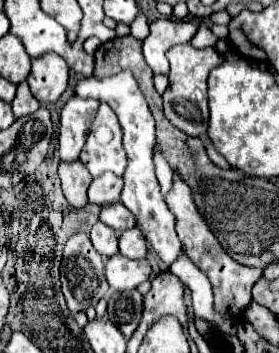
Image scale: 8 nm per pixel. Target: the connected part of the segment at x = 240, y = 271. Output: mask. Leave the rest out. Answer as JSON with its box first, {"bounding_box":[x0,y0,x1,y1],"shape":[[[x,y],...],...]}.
{"bounding_box":[166,173,262,317],"shape":[[[174,173],[174,185],[166,197],[168,209],[172,209],[172,215],[176,217],[176,233],[182,241],[182,247],[186,251],[186,255],[190,257],[190,261],[210,279],[212,289],[214,289],[214,309],[222,311],[230,317],[234,315],[244,315],[244,311],[248,309],[252,295],[250,289],[252,285],[260,279],[262,271],[258,267],[246,267],[236,263],[216,241],[216,237],[212,235],[212,231],[208,229],[204,217],[198,213],[194,201],[192,201],[192,193],[190,187]]]}

